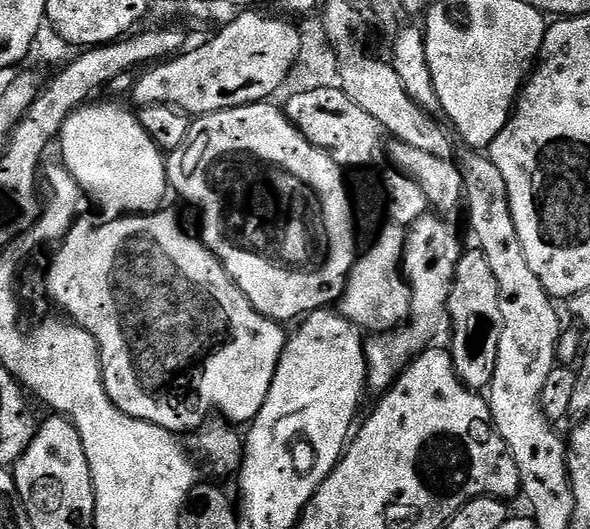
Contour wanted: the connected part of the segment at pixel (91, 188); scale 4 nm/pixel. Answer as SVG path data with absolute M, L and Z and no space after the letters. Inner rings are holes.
M89 102L76 109L74 115L71 116L64 123L64 128L61 130L58 137L58 148L60 144L60 152L62 157L62 163L65 168L68 169L68 173L72 175L79 183L81 188L84 189L85 193L89 197L92 196L100 203L100 208L104 212L109 212L110 215L119 217L121 214L147 214L150 212L157 211L161 207L160 204L164 200L164 195L169 195L170 185L168 183L168 165L166 163L165 153L161 152L160 147L150 138L150 134L146 134L146 130L142 130L140 125L139 115L131 107L123 108L120 104L96 104L97 102Z

